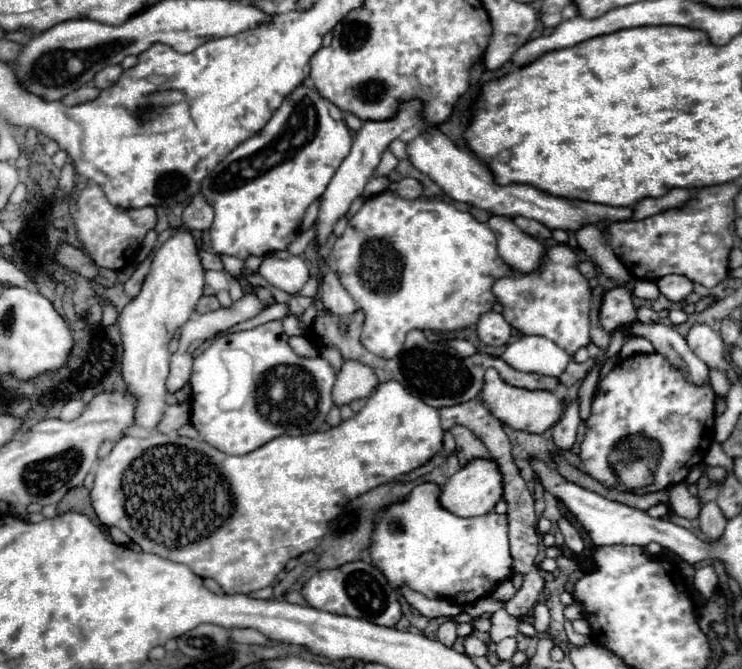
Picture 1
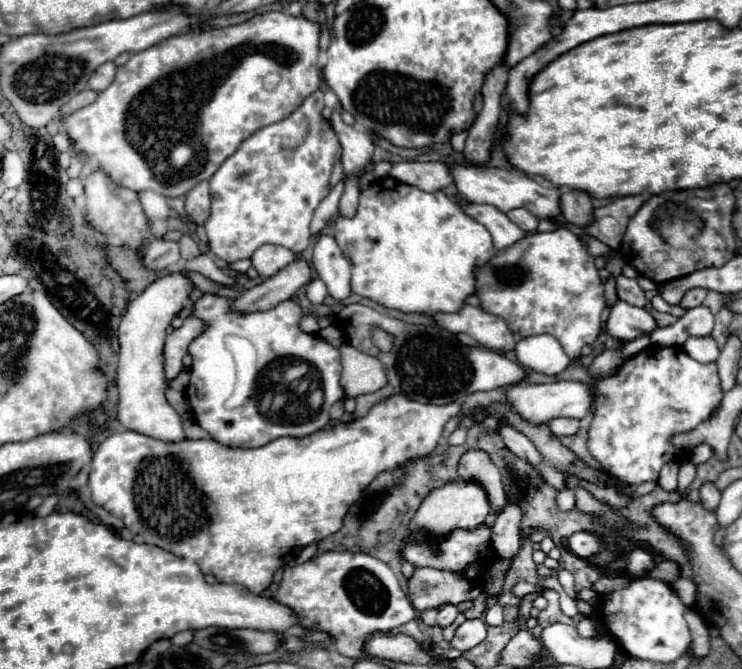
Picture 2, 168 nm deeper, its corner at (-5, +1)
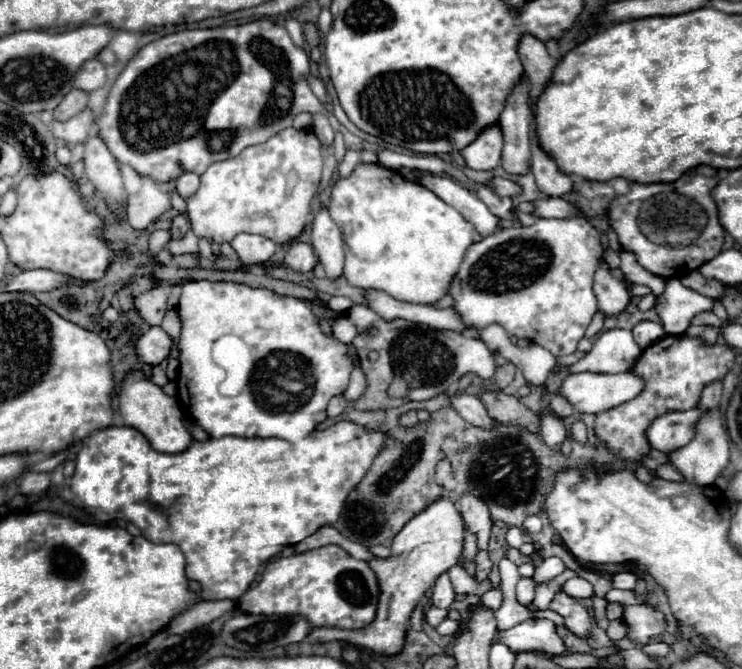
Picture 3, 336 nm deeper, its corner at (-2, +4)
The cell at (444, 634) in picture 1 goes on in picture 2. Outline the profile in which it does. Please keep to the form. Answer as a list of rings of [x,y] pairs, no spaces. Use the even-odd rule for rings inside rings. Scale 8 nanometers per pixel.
[[[444,605],[444,607],[440,607],[438,609],[438,617],[436,617],[436,621],[438,621],[438,625],[440,627],[446,627],[446,625],[450,625],[454,619],[456,619],[456,615],[458,615],[458,609],[456,609],[456,605]]]

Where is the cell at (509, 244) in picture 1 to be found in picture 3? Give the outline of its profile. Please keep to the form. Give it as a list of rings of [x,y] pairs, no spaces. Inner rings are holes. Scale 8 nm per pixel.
[[[427,174],[421,184],[435,192],[441,200],[445,200],[449,206],[459,210],[465,220],[469,220],[481,236],[491,236],[501,228],[501,220],[479,200],[475,198],[465,186],[457,184],[449,178],[439,178],[433,174]]]

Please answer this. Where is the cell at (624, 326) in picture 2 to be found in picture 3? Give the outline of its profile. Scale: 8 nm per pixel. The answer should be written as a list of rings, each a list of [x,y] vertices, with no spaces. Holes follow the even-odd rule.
[[[597,268],[595,272],[595,296],[599,300],[599,310],[603,310],[607,316],[619,316],[631,300],[629,290],[621,280],[613,278],[607,268]]]

